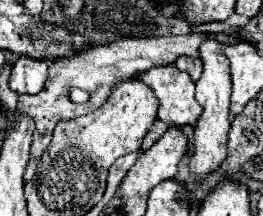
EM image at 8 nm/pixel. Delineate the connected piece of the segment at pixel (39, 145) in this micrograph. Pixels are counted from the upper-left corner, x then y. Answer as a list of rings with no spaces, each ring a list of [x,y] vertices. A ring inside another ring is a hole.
[[[188,34],[188,36],[160,36],[160,38],[120,38],[108,46],[92,46],[88,50],[76,52],[68,58],[56,58],[56,60],[48,60],[50,66],[50,76],[48,82],[44,84],[44,88],[38,94],[24,94],[20,96],[20,112],[28,114],[36,120],[36,130],[34,130],[34,138],[32,138],[32,150],[30,150],[30,162],[26,168],[24,178],[30,180],[36,172],[36,166],[40,162],[42,152],[48,148],[50,138],[52,138],[52,130],[60,120],[70,120],[70,118],[78,118],[82,114],[94,112],[96,108],[100,108],[104,104],[104,100],[110,94],[110,86],[114,86],[116,82],[120,82],[122,78],[132,78],[142,74],[144,70],[150,70],[154,66],[166,66],[166,64],[174,64],[174,60],[182,54],[186,56],[198,56],[198,46],[204,40],[202,34]],[[72,88],[82,88],[86,92],[90,92],[88,102],[78,104],[70,100],[70,90]]]

